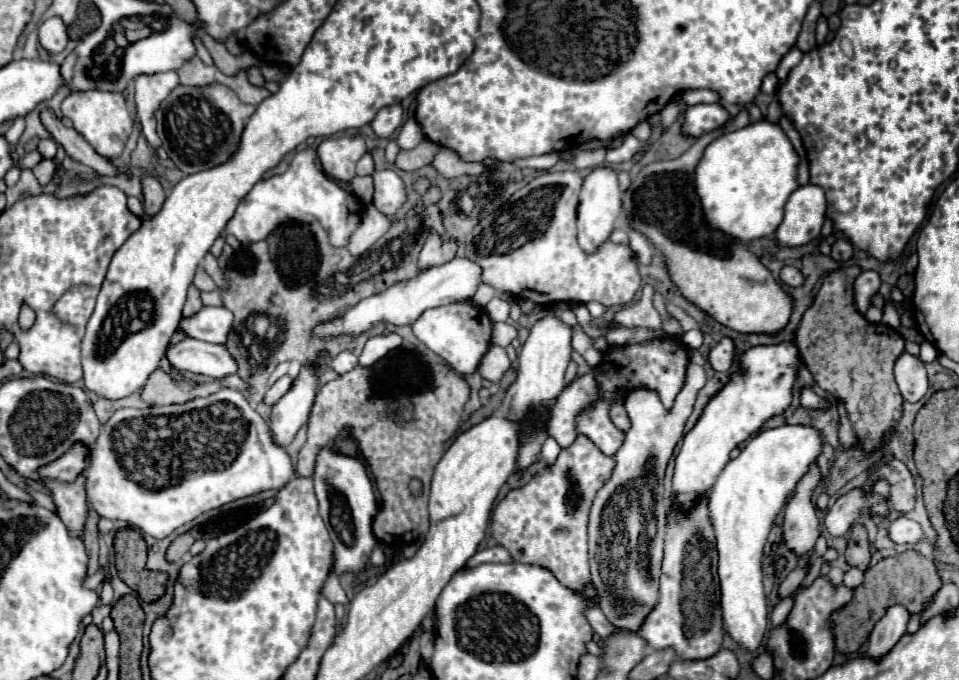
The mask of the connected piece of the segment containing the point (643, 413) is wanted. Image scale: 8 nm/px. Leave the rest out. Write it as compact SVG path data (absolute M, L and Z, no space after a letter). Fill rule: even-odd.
M691 351L691 361L687 367L687 381L681 389L681 393L675 399L675 405L671 411L667 411L657 393L649 389L635 389L627 395L625 399L625 409L631 419L631 429L627 431L627 437L621 445L621 449L615 453L615 467L609 483L605 483L595 499L593 507L589 513L589 565L591 565L591 579L595 587L599 589L601 597L601 611L605 617L619 629L623 631L637 631L647 613L655 607L657 603L657 587L659 587L659 573L661 573L661 561L663 561L663 541L665 541L665 531L667 531L667 501L665 501L665 491L663 491L663 475L669 457L673 455L673 449L677 441L683 437L683 427L687 417L693 411L695 397L699 389L705 385L705 363L703 355L699 351Z

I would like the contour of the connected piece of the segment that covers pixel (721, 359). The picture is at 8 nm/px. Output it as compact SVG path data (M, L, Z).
M723 337L709 353L709 361L715 371L725 371L731 369L735 361L735 343L731 337Z

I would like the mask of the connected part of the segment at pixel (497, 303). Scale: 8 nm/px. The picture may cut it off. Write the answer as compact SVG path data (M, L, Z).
M493 297L485 307L491 321L507 321L509 319L509 309L511 309L511 305L507 301L503 301L501 297Z

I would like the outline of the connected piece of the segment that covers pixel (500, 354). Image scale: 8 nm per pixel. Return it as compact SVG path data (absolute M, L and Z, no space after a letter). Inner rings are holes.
M491 345L489 351L483 355L477 371L483 379L489 379L489 381L497 383L509 367L511 367L511 361L509 361L505 349L499 347L499 345Z

